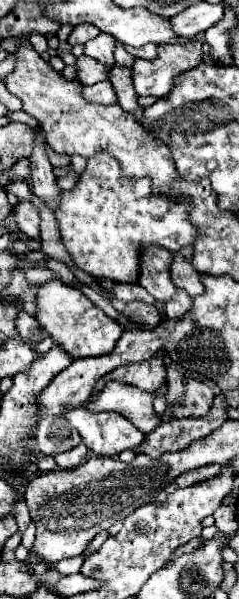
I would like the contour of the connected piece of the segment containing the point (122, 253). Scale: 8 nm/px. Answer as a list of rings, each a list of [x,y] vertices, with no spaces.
[[[100,151],[88,159],[76,187],[62,193],[56,219],[62,243],[82,271],[114,283],[138,283],[144,245],[158,245],[172,253],[194,245],[198,231],[190,223],[190,211],[190,203],[170,201],[166,195],[152,195],[152,181],[148,177],[124,177],[120,163]]]

